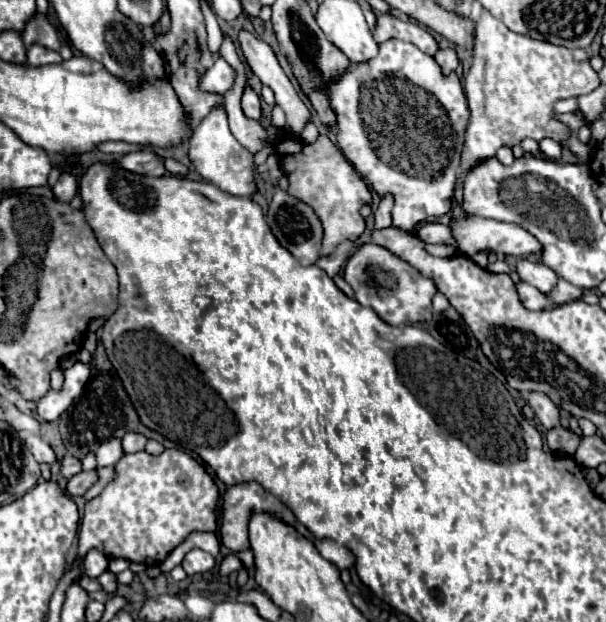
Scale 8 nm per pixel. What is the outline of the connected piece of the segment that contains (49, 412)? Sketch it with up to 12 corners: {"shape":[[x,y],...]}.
{"shape":[[50,391],[38,401],[42,419],[58,419],[74,399],[68,393]]}

